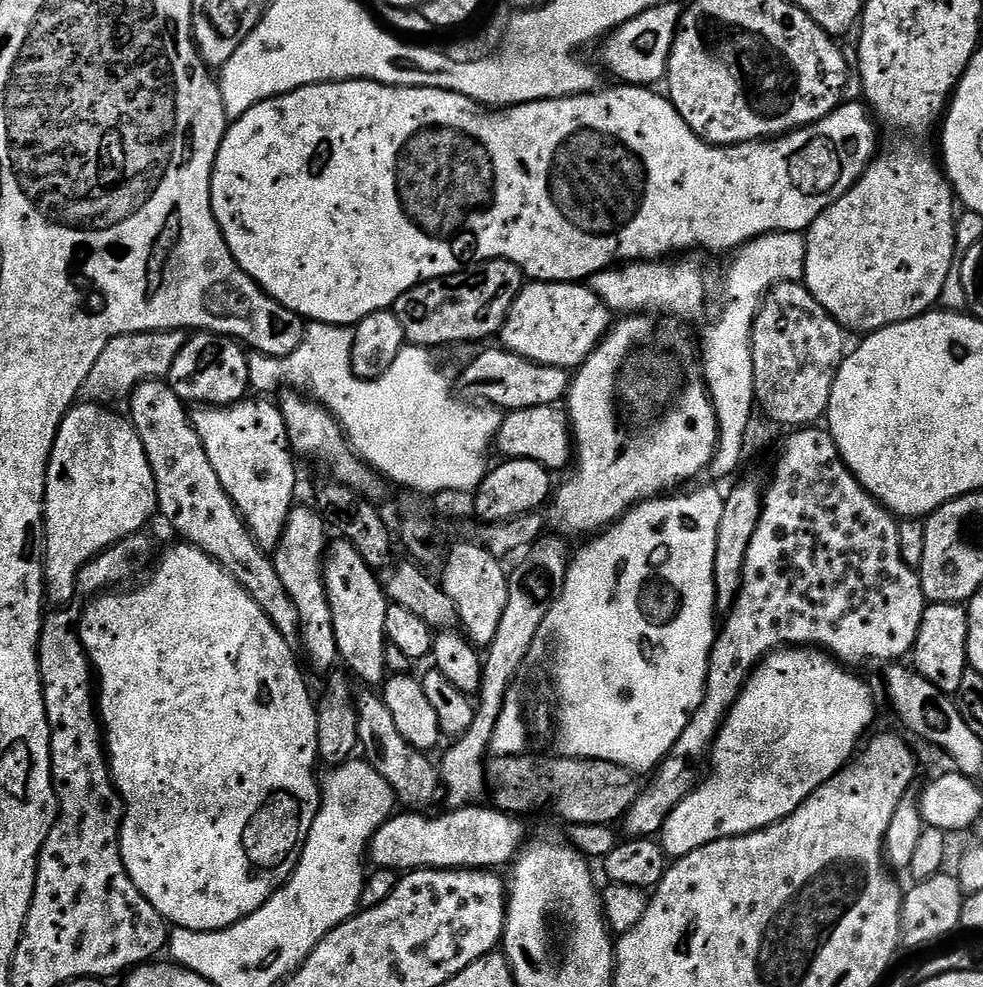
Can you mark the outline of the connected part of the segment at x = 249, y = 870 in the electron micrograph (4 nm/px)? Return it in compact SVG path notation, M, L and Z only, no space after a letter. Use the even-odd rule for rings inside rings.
M176 542L176 543L180 543L180 544L176 544L176 545L174 545L174 546L173 546L173 548L172 548L172 549L170 549L170 550L169 550L169 552L168 552L168 553L166 553L166 554L165 554L165 556L164 556L164 557L162 557L162 558L161 558L161 560L160 560L160 565L158 565L158 566L157 566L157 568L156 568L156 573L154 573L154 574L153 574L153 576L152 576L152 577L150 577L150 578L149 578L149 580L148 580L148 581L146 581L146 582L145 582L145 584L144 584L144 585L142 585L142 586L141 586L141 588L136 588L136 589L134 589L134 590L133 590L133 592L124 592L124 591L128 591L128 590L120 590L120 591L117 591L117 592L120 592L120 593L118 593L118 594L117 594L117 596L104 596L104 595L108 595L108 594L100 594L100 595L97 595L97 596L100 596L100 597L98 597L98 598L97 598L97 600L96 600L96 601L94 601L94 602L93 602L93 604L92 604L92 605L90 605L90 606L89 606L89 608L88 608L88 609L86 609L86 610L85 610L85 612L84 612L84 617L82 617L82 618L81 618L81 620L80 620L80 632L79 632L79 631L78 631L78 639L79 639L79 641L80 641L80 643L81 643L81 644L83 644L83 646L84 646L84 650L85 650L85 652L87 652L87 653L88 653L88 658L89 658L89 661L90 661L90 663L91 663L91 666L92 666L92 671L93 671L93 673L94 673L94 676L95 676L95 679L96 679L96 680L97 680L97 681L98 681L98 719L99 719L99 721L100 721L100 723L101 723L101 725L102 725L102 732L103 732L103 735L104 735L104 736L105 736L105 737L106 737L106 752L107 752L107 755L108 755L108 756L109 756L109 757L110 757L110 767L111 767L111 770L112 770L112 779L113 779L113 780L115 780L115 782L116 782L116 791L117 791L117 792L119 792L119 793L120 793L120 798L121 798L121 801L123 801L123 803L124 803L124 804L125 804L125 805L127 805L127 807L128 807L128 808L129 808L129 809L132 809L132 808L137 808L137 810L138 810L138 811L140 811L140 812L141 812L141 814L142 814L142 815L144 815L144 832L145 832L145 834L146 834L146 835L148 835L148 836L156 836L156 835L160 835L160 837L158 837L158 838L157 838L157 840L156 840L156 848L157 848L157 850L158 850L158 851L160 851L160 852L164 852L164 856L131 856L131 854L128 854L128 855L125 855L125 857L124 857L124 865L125 865L125 866L126 866L126 870L127 870L127 871L128 871L128 873L129 873L129 874L130 874L130 878L131 878L131 879L132 879L132 881L133 881L133 882L134 882L134 886L138 886L138 890L139 890L139 891L140 891L140 892L141 892L141 893L142 893L142 895L144 895L144 896L145 896L145 898L146 898L146 899L147 899L147 900L148 900L148 901L149 901L149 902L150 902L150 906L154 906L154 910L158 910L158 914L159 914L159 915L160 915L160 916L163 916L163 917L164 917L164 919L165 919L165 921L167 921L167 923L168 923L168 924L169 924L169 925L172 925L172 926L175 926L175 927L178 927L178 928L185 928L185 929L186 929L186 930L194 930L194 931L195 931L195 932L220 932L220 931L221 931L221 930L223 930L223 929L224 929L224 928L229 928L229 926L230 926L230 925L231 925L231 924L236 924L236 923L237 923L237 922L238 922L238 921L239 921L239 920L245 920L245 918L247 918L247 916L249 916L249 915L250 915L250 914L254 914L254 913L255 913L255 912L257 912L257 911L258 911L258 909L260 909L260 908L261 908L261 906L262 906L262 905L264 905L264 903L265 903L265 902L266 902L266 901L267 901L267 900L269 900L269 898L271 898L271 896L272 896L272 895L274 895L274 893L276 893L276 891L277 891L277 890L279 890L279 889L280 889L280 888L283 888L283 887L284 887L284 885L285 885L285 884L287 884L287 883L288 883L288 879L290 879L290 878L291 878L291 876L292 876L292 871L293 871L293 870L295 870L295 869L296 869L296 867L297 867L297 866L298 866L298 862L299 862L299 861L300 861L300 855L301 855L301 854L302 854L302 850L303 850L303 849L304 849L304 842L305 842L305 840L307 840L307 838L308 838L308 835L309 835L309 834L310 834L310 830L311 830L311 829L312 829L312 827L313 827L313 826L314 826L314 822L315 822L315 821L316 821L316 813L317 813L317 812L319 812L319 811L320 811L320 793L321 793L321 791L322 791L322 788L321 788L321 785L320 785L320 784L319 784L319 783L318 783L318 776L317 776L317 780L316 780L316 764L317 764L317 765L318 765L318 708L317 708L317 705L316 705L316 704L315 704L315 703L314 703L314 700L313 700L313 704L312 704L312 696L311 696L311 694L310 694L310 693L308 693L308 684L307 684L307 682L306 682L306 681L304 681L304 676L303 676L303 674L302 674L302 673L300 673L300 664L299 664L299 662L298 662L298 661L296 661L296 656L295 656L295 654L294 654L294 653L292 653L292 648L293 648L293 645L292 645L292 644L291 644L291 643L290 643L290 642L289 642L289 641L288 641L288 639L287 639L287 638L286 638L286 637L285 637L285 636L283 636L283 635L282 635L282 634L278 634L278 630L277 630L277 629L276 629L276 627L275 627L275 626L274 626L274 622L270 622L270 618L269 618L269 617L268 617L268 615L267 615L267 614L265 614L265 612L264 612L264 611L263 611L263 610L262 610L262 606L258 606L258 602L254 602L254 598L250 598L250 594L249 594L249 593L248 593L248 592L247 592L247 591L246 591L246 589L245 589L245 588L244 588L244 587L242 587L242 585L241 585L241 584L240 584L240 583L239 583L239 582L238 582L238 581L236 581L236 579L234 579L234 578L233 578L233 577L232 577L232 575L230 575L230 573L229 573L229 572L228 572L228 571L227 571L227 570L226 570L226 569L224 569L224 568L223 568L223 566L222 566L222 565L220 565L220 564L219 564L219 563L218 563L218 561L217 561L217 560L215 560L215 559L214 559L214 558L210 558L210 554L206 554L206 553L205 553L205 552L203 552L203 550L201 550L201 549L200 549L200 548L195 548L195 547L194 547L194 545L193 545L193 544L190 544L190 543L187 543L187 542Z

